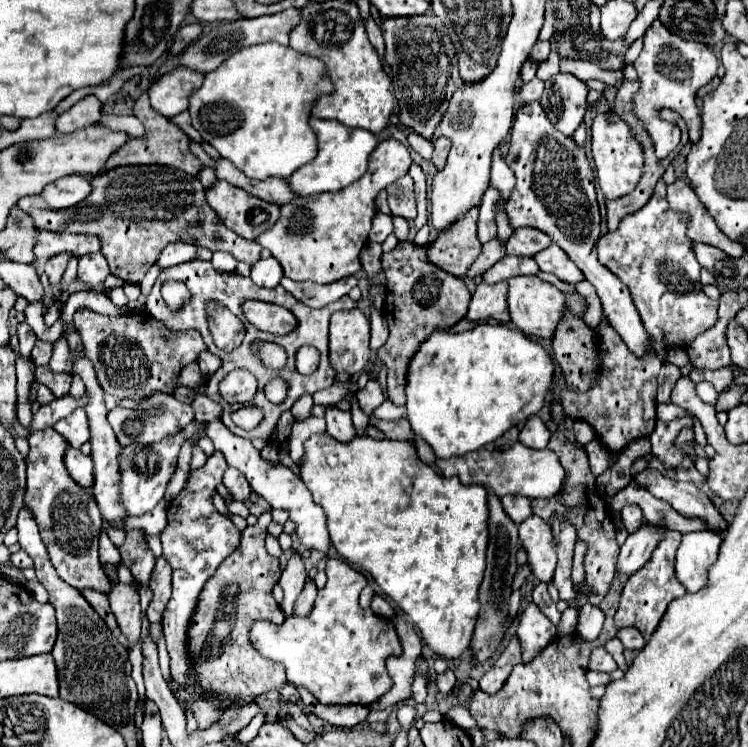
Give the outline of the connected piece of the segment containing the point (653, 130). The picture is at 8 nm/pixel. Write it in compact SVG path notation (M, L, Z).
M654 20L644 34L644 48L634 62L634 68L642 82L640 94L634 100L636 114L638 118L644 118L646 130L654 140L658 158L666 158L678 146L681 139L681 130L676 124L664 122L656 116L658 108L670 108L678 112L690 128L692 142L696 142L696 138L700 138L702 134L702 116L696 104L696 92L716 76L718 68L718 60L712 54L712 50L708 50L700 42L686 42L668 34L668 30L658 20Z

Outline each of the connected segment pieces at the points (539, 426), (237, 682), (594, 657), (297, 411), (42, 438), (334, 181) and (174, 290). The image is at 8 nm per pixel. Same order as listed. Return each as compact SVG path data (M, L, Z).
M532 416L526 426L520 430L520 442L528 448L546 448L550 438L550 430L538 416Z
M271 510L266 511L258 518L253 526L248 526L242 532L240 546L236 554L230 554L216 574L206 582L200 594L200 606L196 606L196 618L192 618L192 658L196 662L196 680L192 680L194 690L206 690L208 696L216 694L218 704L194 704L198 696L194 690L180 690L174 682L172 688L178 696L192 708L198 728L208 728L220 718L216 710L230 706L232 702L247 704L257 696L271 690L280 690L286 683L285 668L252 650L248 642L248 626L254 620L272 620L276 624L284 622L284 612L276 604L272 596L272 588L280 578L280 562L278 558L270 556L264 548L267 527L272 521Z
M594 648L590 654L590 670L600 670L600 672L612 672L616 670L614 658L604 650L604 648Z
M304 394L300 400L294 402L294 406L292 406L292 416L294 416L296 420L304 420L304 418L310 416L310 408L313 406L312 396L310 396L310 394Z
M54 428L38 430L32 434L32 438L28 438L28 442L28 488L24 502L38 522L40 536L48 548L54 568L58 570L58 576L76 590L90 588L108 594L112 584L108 582L108 576L98 560L98 534L102 530L102 516L90 490L76 486L76 482L72 482L64 470L62 456L68 444L60 438L60 434L56 434Z
M308 120L312 132L318 138L318 154L312 162L298 168L292 176L288 176L284 182L298 194L298 196L310 196L320 192L336 192L340 188L346 188L348 184L356 182L368 168L368 156L378 144L376 136L362 128L348 128L336 120Z
M164 282L162 284L162 298L170 310L180 310L190 302L190 292L184 282Z

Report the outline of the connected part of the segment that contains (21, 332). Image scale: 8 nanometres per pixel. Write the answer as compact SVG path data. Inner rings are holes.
M26 322L18 324L18 338L20 338L20 354L22 354L26 360L30 360L30 350L32 350L32 346L34 346L36 334L32 332L32 328L30 328Z

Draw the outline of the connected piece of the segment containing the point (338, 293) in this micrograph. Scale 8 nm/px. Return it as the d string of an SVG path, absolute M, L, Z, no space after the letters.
M348 276L348 278L340 278L336 282L330 284L316 284L316 282L296 282L290 278L282 278L282 286L298 300L302 300L304 304L308 304L310 308L322 308L330 302L336 302L338 298L342 298L344 294L348 294L354 286L356 286L356 278Z

